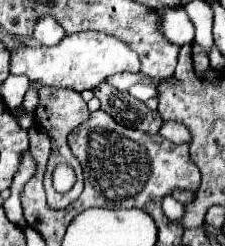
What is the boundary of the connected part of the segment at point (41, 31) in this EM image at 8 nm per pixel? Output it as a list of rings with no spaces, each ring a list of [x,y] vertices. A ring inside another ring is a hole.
[[[42,18],[42,22],[38,22],[34,30],[34,40],[40,46],[56,46],[64,36],[66,32],[62,30],[60,24],[54,22],[54,18]]]

